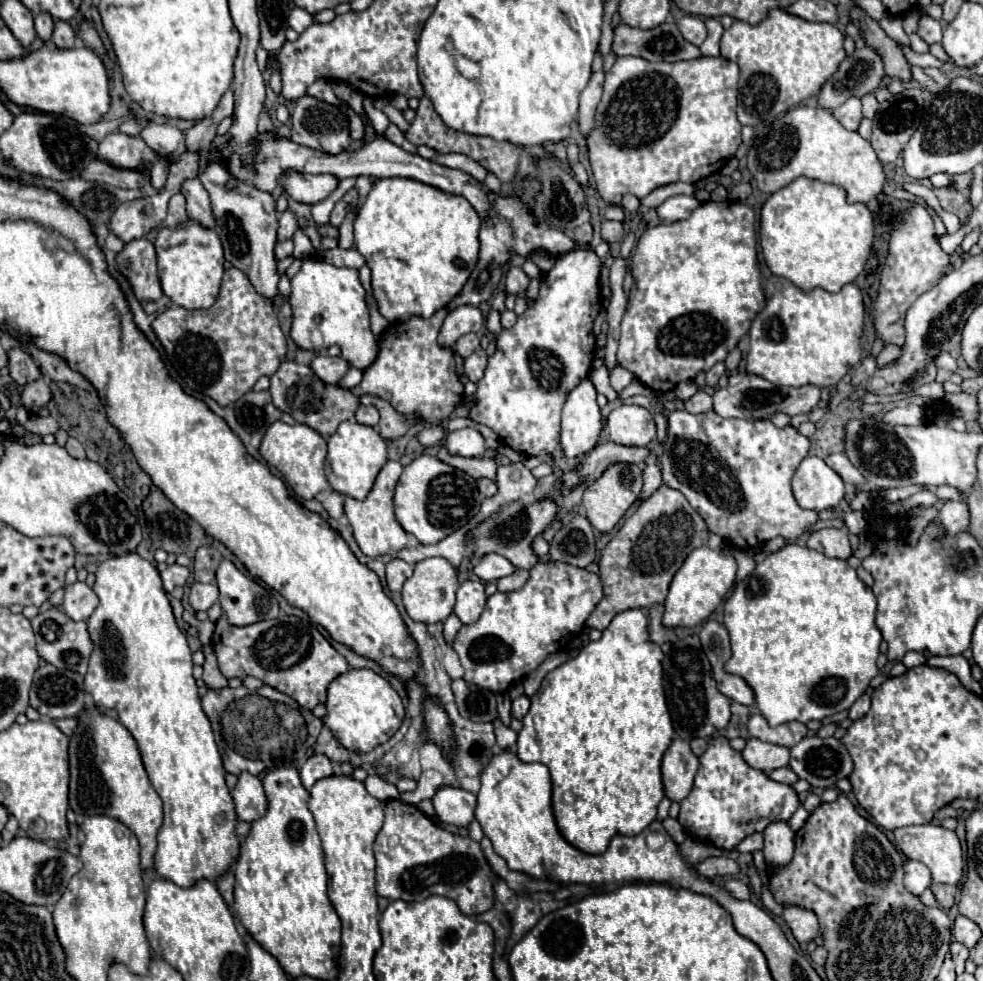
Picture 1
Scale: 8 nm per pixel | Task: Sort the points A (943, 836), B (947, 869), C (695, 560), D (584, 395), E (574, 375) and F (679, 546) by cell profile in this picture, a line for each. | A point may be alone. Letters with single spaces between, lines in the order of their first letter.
A B
C
D
E
F

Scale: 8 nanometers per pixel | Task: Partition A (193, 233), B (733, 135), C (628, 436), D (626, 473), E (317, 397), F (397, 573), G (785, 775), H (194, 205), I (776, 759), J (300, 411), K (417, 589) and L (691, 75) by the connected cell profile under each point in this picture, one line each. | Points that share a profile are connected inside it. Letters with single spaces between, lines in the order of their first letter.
A
B L
C
D
E J
F
G
H
I
K

